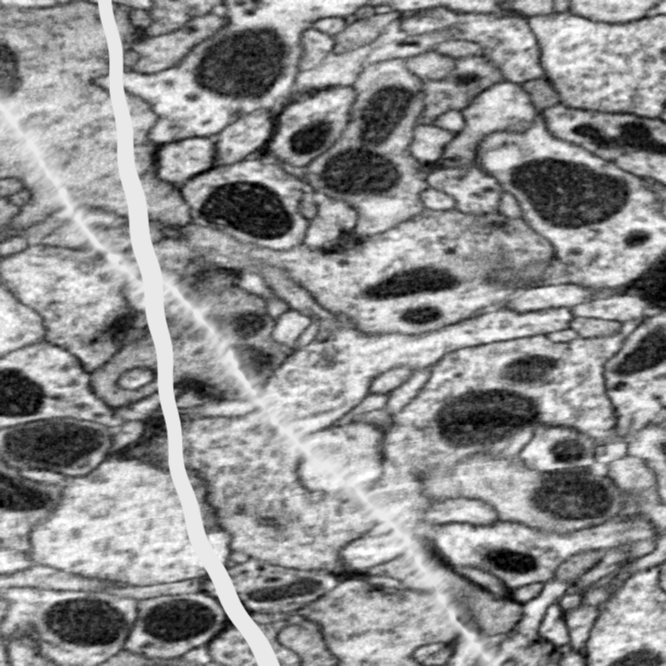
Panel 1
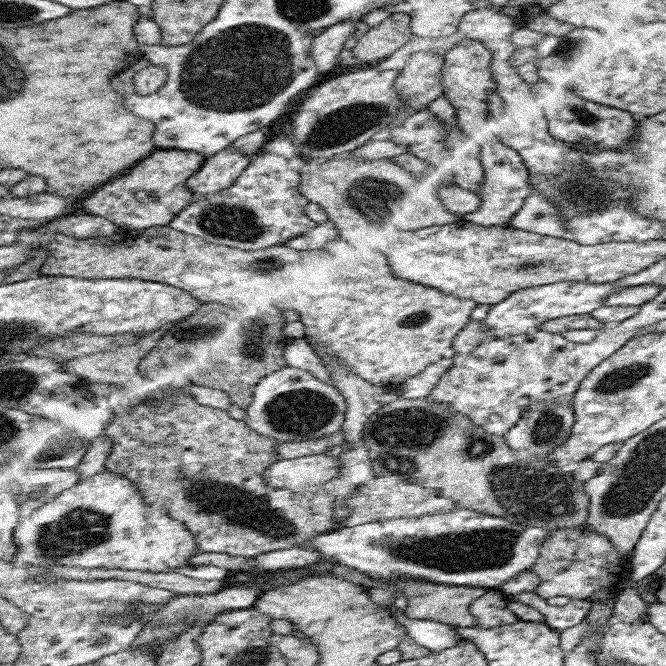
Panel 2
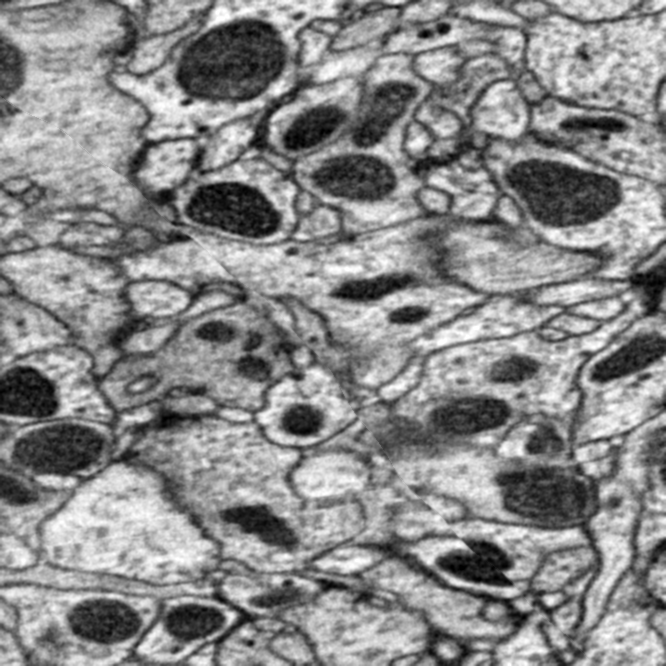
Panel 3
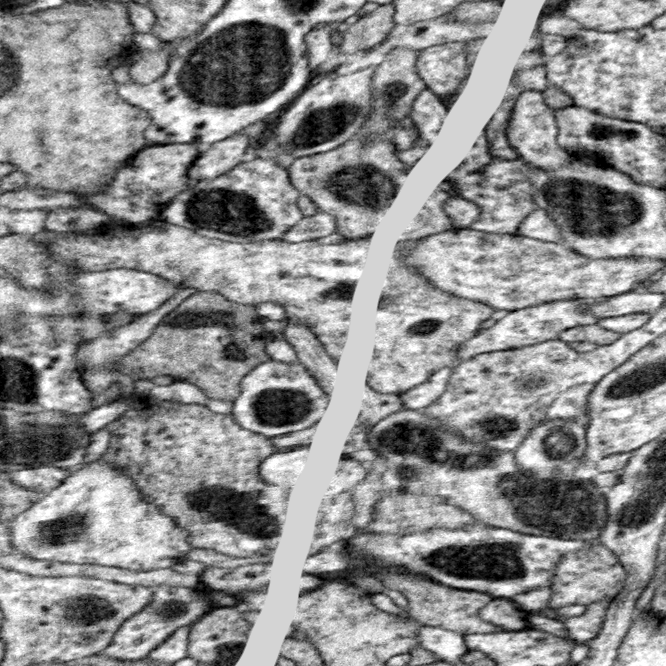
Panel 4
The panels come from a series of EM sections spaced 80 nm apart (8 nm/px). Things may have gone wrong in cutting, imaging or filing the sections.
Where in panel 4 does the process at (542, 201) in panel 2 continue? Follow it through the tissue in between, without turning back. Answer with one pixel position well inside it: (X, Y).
(538, 226)

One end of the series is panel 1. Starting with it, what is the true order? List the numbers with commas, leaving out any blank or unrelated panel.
1, 3, 4, 2

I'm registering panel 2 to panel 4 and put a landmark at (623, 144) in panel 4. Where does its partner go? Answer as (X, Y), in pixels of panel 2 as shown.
(611, 134)

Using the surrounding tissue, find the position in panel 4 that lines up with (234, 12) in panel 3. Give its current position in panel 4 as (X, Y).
(238, 18)

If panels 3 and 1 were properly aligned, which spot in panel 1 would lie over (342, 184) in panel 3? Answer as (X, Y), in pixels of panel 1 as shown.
(353, 185)

